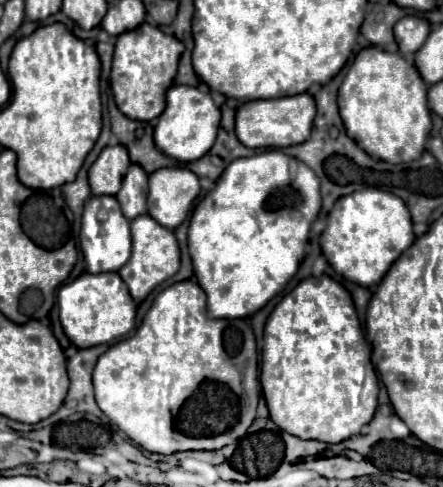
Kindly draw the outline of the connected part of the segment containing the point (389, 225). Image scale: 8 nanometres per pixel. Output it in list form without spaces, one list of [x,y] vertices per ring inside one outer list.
[[[365,187],[337,199],[321,235],[321,249],[339,275],[361,287],[371,287],[413,241],[413,221],[405,201],[389,191]]]

